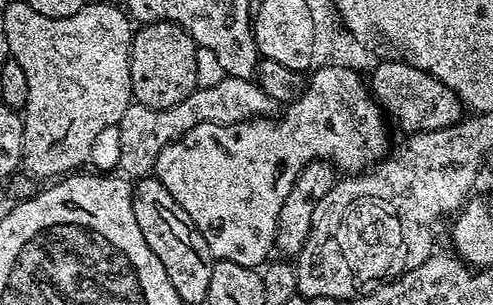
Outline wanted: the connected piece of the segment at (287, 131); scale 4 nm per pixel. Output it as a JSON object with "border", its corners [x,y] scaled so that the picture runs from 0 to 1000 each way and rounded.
{"border":[[[700,220],[641,226],[617,279],[615,311],[576,361],[582,364],[560,387],[519,380],[503,400],[462,413],[400,407],[400,420],[375,433],[375,446],[337,479],[318,511],[312,580],[323,584],[327,603],[343,616],[343,643],[375,682],[400,761],[408,761],[416,800],[424,800],[430,849],[511,879],[531,875],[554,833],[562,695],[570,695],[586,616],[594,616],[602,577],[629,531],[661,525],[690,561],[734,564],[751,557],[789,505],[787,390],[769,338],[753,318],[738,246],[722,230]]]}

